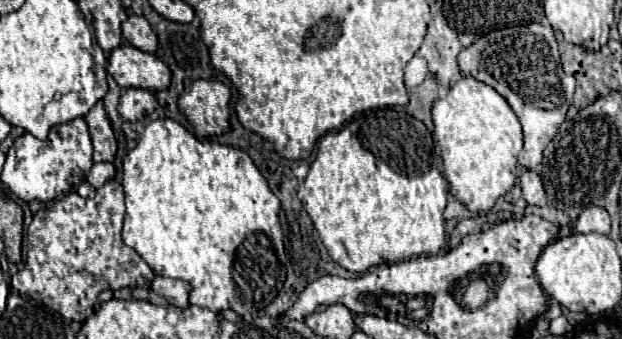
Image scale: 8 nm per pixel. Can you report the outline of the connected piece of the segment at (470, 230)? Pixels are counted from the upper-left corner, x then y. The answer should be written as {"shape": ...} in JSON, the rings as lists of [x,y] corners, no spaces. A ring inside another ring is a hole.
{"shape":[[[469,218],[459,222],[450,236],[450,249],[457,247],[459,241],[465,235],[473,234],[479,230],[484,230],[482,229],[483,226],[481,224],[481,218],[479,218],[477,221],[475,221],[475,218]]]}

